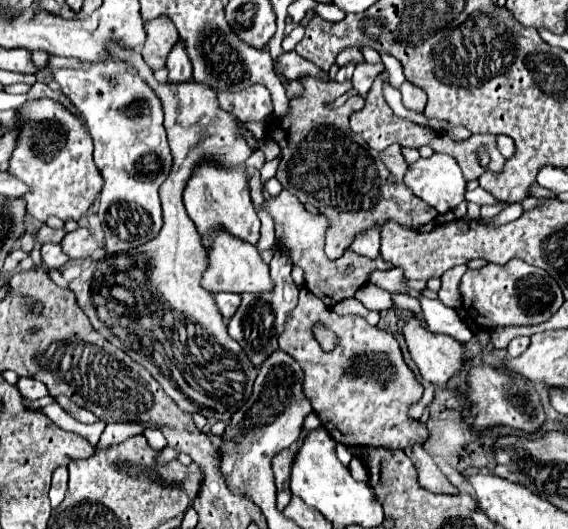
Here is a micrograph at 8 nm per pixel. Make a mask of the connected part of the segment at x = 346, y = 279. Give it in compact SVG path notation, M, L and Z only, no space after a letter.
M285 188L277 196L263 200L259 210L267 210L271 214L271 218L275 222L277 242L283 244L283 248L289 252L289 258L293 260L293 264L297 264L305 270L305 288L309 292L313 292L315 296L319 296L325 302L325 306L335 306L337 302L351 298L355 294L355 290L361 288L369 280L371 270L375 270L375 268L387 270L389 268L389 264L385 264L381 258L379 260L365 260L365 258L353 256L353 252L349 252L349 250L345 250L345 254L339 260L329 260L323 252L323 242L325 242L323 234L327 228L325 216L309 214L303 208L303 204Z

